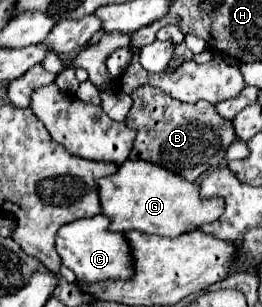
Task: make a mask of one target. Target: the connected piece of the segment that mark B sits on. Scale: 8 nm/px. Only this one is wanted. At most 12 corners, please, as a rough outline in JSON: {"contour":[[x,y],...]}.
{"contour":[[132,92],[132,160],[198,180],[236,140],[210,102]]}

